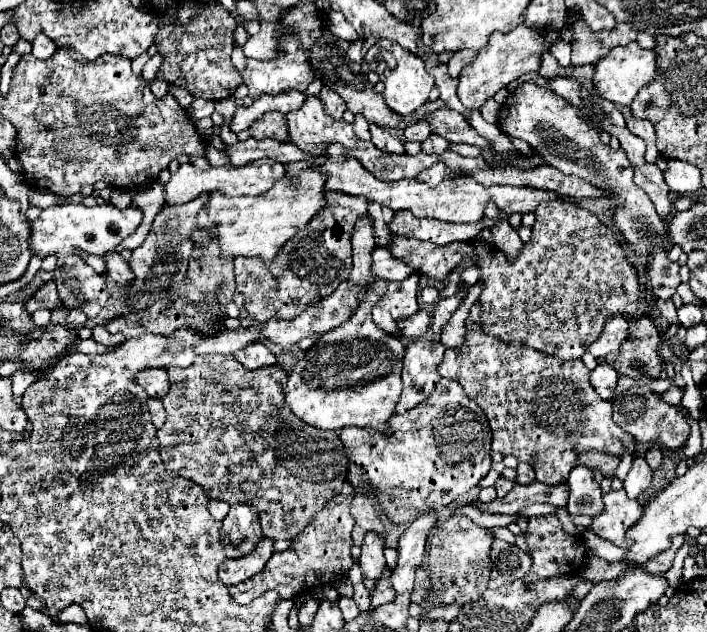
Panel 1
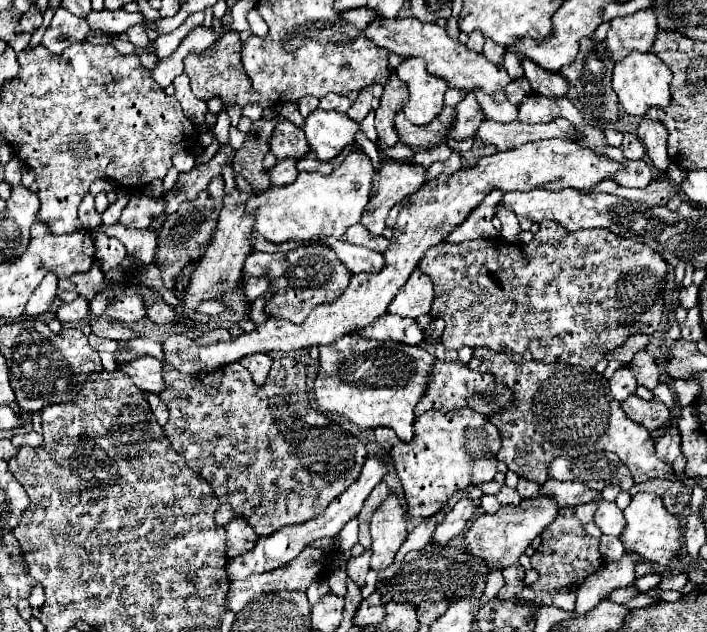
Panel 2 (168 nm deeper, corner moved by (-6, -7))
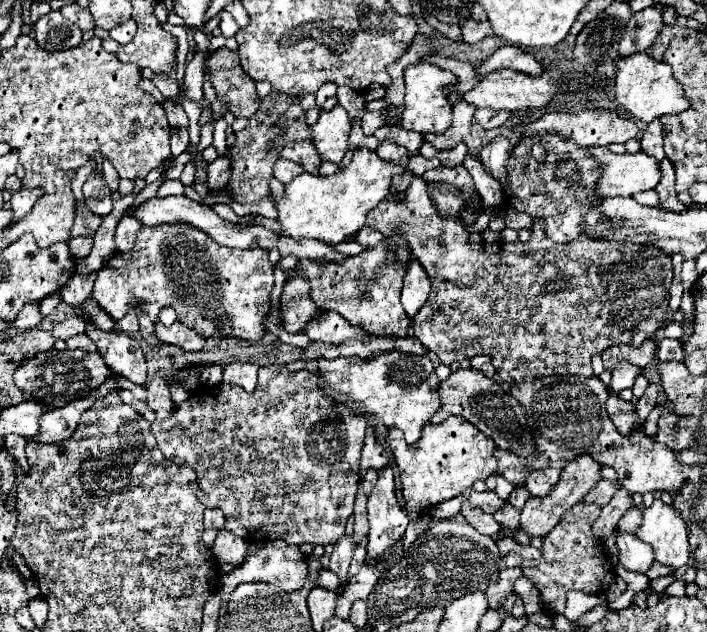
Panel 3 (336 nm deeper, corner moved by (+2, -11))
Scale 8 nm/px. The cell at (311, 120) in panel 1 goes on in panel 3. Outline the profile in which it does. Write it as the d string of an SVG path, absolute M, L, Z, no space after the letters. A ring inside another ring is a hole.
M335 104L333 110L323 110L317 124L311 126L313 130L313 144L323 160L339 164L349 150L349 132L351 132L351 118L347 110Z

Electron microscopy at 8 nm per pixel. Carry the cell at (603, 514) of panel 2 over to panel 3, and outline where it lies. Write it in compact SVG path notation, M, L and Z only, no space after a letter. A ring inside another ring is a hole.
M617 530L617 546L619 546L619 562L621 566L635 570L635 572L647 572L651 564L655 562L653 548L649 544L643 544L637 536L623 534Z

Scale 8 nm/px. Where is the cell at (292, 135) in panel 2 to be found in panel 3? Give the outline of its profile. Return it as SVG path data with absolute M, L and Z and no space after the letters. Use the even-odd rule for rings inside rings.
M311 140L287 144L287 148L283 148L281 156L287 160L293 160L293 162L299 162L305 168L305 172L309 172L309 174L317 174L319 166L321 166L321 156L317 154L315 144Z

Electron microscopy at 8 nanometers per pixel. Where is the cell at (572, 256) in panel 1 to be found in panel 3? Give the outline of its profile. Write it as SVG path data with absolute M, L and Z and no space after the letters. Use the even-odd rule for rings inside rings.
M415 176L407 188L407 202L391 202L391 200L383 200L383 204L379 204L375 210L371 210L367 214L367 226L379 230L383 236L385 234L401 234L407 244L413 250L413 256L423 264L423 268L427 270L429 278L431 278L431 292L429 292L429 300L421 306L421 310L415 314L413 318L413 330L415 336L423 342L423 346L431 352L435 352L439 356L439 360L443 364L453 364L453 362L463 362L465 358L475 358L475 356L489 356L499 378L507 384L521 384L523 380L533 380L533 378L545 378L545 376L593 376L591 370L591 356L603 352L609 346L615 344L631 344L631 346L641 346L645 340L649 340L659 328L663 328L665 320L667 320L667 310L669 310L669 286L673 280L673 264L671 264L671 256L665 254L663 250L655 248L653 244L635 244L635 242L615 242L615 240L595 240L589 236L579 236L577 240L569 242L569 244L555 244L551 240L547 240L547 236L543 236L543 220L535 220L533 232L529 242L479 242L479 244L471 244L469 242L469 234L465 232L465 226L457 220L457 218L443 218L437 214L433 202L429 200L429 190L427 184L421 176Z

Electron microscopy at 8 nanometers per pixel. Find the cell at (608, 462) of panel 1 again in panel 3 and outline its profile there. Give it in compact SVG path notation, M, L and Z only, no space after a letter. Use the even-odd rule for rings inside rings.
M545 468L545 470L533 470L529 472L525 480L525 488L529 490L531 496L547 496L551 492L553 484L557 482L557 470L555 468Z

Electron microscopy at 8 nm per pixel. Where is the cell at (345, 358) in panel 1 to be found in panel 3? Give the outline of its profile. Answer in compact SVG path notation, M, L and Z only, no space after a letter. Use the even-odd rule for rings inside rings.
M391 352L383 356L373 356L371 360L363 358L339 358L339 360L319 360L319 374L323 376L325 384L347 396L353 404L363 408L369 416L381 420L389 428L399 428L405 434L407 444L413 444L421 438L421 428L431 420L431 416L439 410L441 400L437 396L441 380L435 374L435 368L431 366L431 360L427 356L407 356L405 352Z

